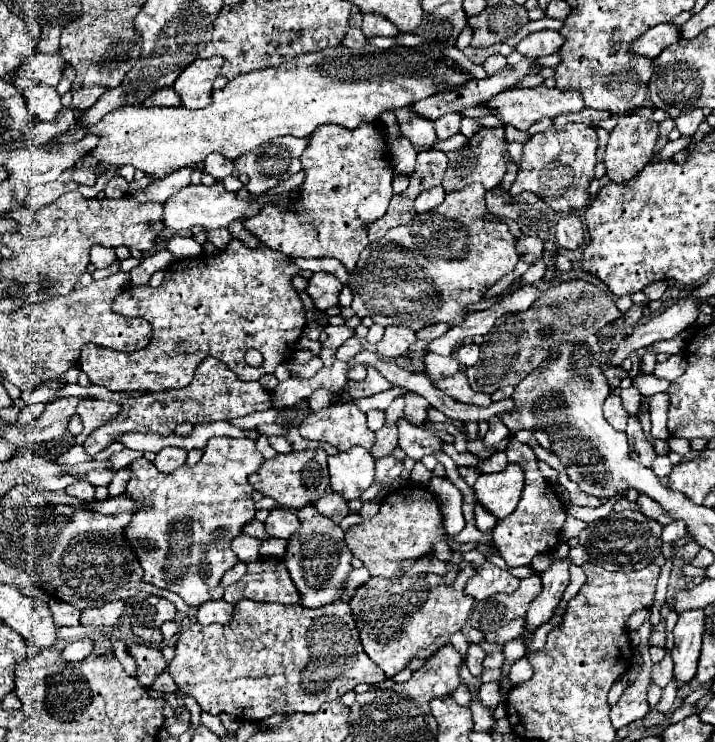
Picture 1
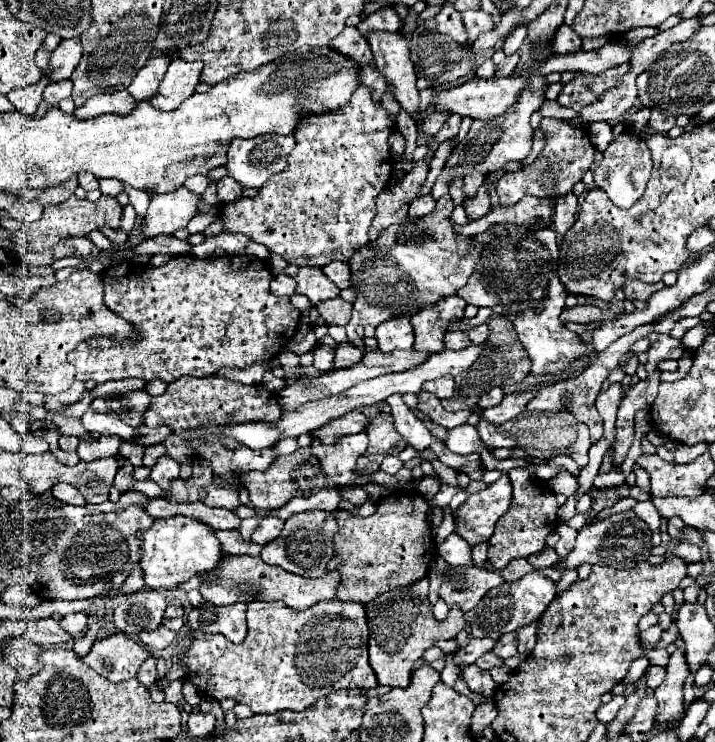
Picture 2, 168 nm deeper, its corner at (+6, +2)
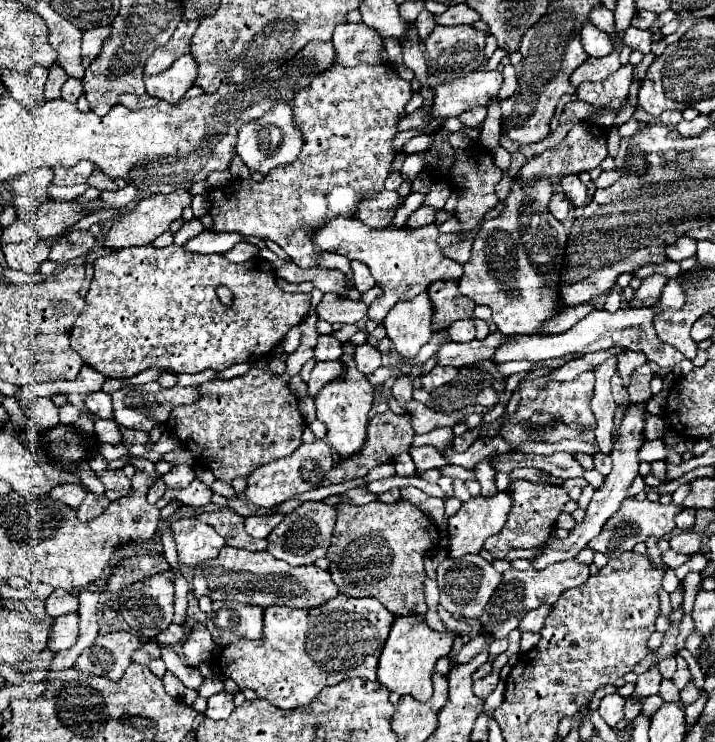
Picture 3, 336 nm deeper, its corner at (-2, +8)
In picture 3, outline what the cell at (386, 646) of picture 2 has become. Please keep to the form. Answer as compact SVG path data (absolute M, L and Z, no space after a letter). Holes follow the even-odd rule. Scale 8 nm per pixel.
M416 614L398 616L378 662L378 682L384 684L390 692L418 698L418 702L426 702L428 698L432 698L432 692L434 692L432 690L434 666L440 658L450 654L452 640L454 636L446 632L430 630L422 616L420 618L416 618Z

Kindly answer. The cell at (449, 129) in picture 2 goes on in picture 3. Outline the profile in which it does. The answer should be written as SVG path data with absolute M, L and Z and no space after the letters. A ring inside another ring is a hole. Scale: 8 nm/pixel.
M476 106L476 108L468 110L468 112L464 112L464 114L460 116L460 120L462 120L466 126L476 126L476 124L482 124L482 122L484 122L486 114L488 114L488 108Z

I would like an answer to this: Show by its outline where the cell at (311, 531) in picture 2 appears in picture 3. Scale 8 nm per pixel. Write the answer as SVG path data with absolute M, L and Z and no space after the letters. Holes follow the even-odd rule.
M302 502L298 508L294 508L290 514L284 516L280 526L276 526L272 534L268 534L268 552L274 558L284 560L292 566L314 564L318 558L326 556L334 524L336 524L336 508L324 502Z

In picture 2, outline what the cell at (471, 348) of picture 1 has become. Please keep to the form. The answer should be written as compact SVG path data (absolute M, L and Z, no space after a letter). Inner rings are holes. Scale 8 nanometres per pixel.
M446 332L444 344L450 350L462 350L462 348L468 348L472 342L470 342L470 338L468 338L466 332Z

